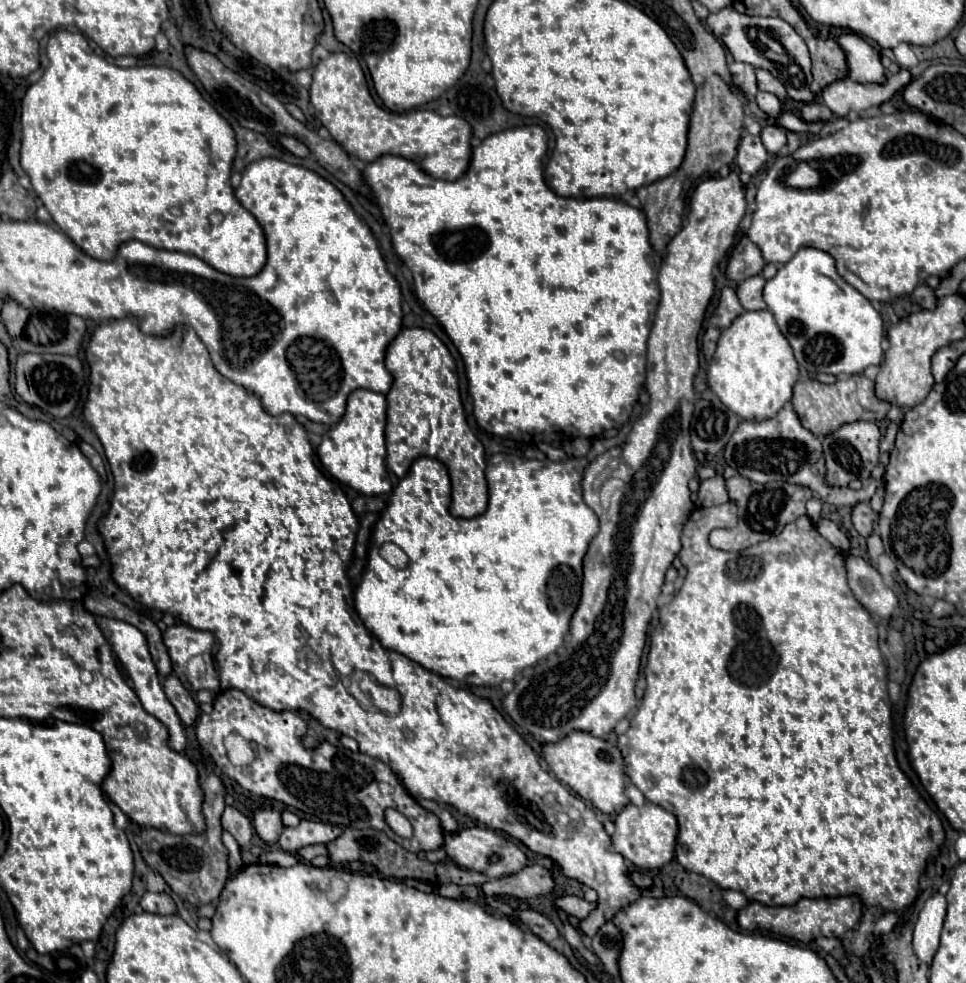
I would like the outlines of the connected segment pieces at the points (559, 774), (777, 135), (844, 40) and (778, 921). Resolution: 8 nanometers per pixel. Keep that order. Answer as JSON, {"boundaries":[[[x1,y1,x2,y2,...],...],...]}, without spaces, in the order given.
{"boundaries":[[[573,731,559,743,543,743,541,757,547,771,551,771,561,783,569,785,579,797,593,803,603,813,617,813,629,803,623,793,623,783,627,779,623,773,623,757,615,745,589,733]],[[765,125,761,129,761,141,763,141,763,145,767,147,769,153,779,153,787,143,785,129,777,127,777,125]],[[841,35,839,45,843,47,849,63,849,77,857,83,881,83,885,79,885,69,881,57,873,47,859,35]],[[857,895,831,897,831,899,799,899,791,907,769,907,751,901,747,907,737,911,737,923,745,931,771,931,797,943,811,943,817,935,839,937,845,931,853,929,861,917,861,909,863,903]]]}

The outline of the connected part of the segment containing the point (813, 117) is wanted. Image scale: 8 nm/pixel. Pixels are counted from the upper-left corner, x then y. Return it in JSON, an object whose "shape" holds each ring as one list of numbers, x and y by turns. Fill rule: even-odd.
{"shape":[[817,101,813,103,809,103,809,105,805,105,803,107,803,111,801,111,801,117,805,119,805,121,828,121,833,118,833,113,830,111,829,107,825,107,824,104,820,104]]}

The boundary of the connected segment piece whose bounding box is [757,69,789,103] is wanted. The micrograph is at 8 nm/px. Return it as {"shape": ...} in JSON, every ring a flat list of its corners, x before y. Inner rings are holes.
{"shape":[[757,69,757,85,759,85,759,91,767,91,767,93,777,95,781,103,785,103,785,101,789,99,785,87,781,85,781,81,775,79,775,77,773,77,769,71,765,71,765,69]]}

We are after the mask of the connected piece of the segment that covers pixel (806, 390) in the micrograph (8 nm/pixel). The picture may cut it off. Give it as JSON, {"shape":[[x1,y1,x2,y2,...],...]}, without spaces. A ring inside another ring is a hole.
{"shape":[[851,375,849,379,837,381,833,385,821,383,817,379,797,381,795,387,793,387,791,405,793,405,801,425,805,429,809,429,817,437,827,437,829,433,833,433,841,425,861,421,861,419,865,419,865,421,881,421,887,415,891,405,877,399,875,393,873,393,873,387,875,387,875,383,865,379,863,375]]}

